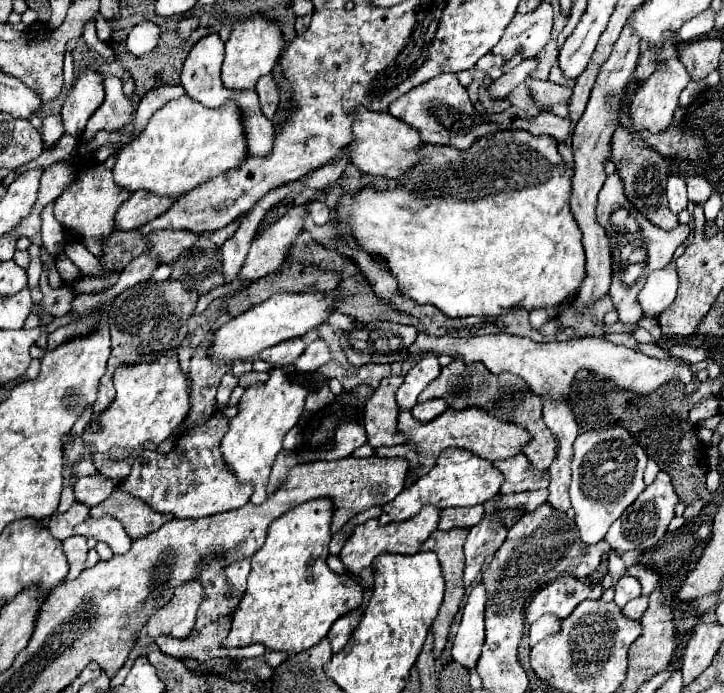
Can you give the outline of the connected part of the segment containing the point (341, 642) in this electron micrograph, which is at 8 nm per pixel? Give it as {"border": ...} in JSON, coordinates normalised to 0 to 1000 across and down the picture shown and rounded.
{"border":[[[488,880],[488,883],[477,886],[474,892],[468,892],[468,895],[457,903],[452,921],[454,921],[454,926],[457,926],[460,941],[471,941],[471,938],[479,932],[479,924],[485,921],[485,912],[490,912],[490,906],[493,906],[493,900],[496,900],[496,889],[499,889],[499,883],[496,883],[496,880]]]}

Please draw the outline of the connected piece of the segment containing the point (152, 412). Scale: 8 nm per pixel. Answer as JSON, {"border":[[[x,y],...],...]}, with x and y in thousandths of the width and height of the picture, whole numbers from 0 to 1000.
{"border":[[[222,514],[220,519],[209,525],[184,525],[184,528],[167,528],[159,537],[159,563],[162,574],[156,583],[142,595],[137,612],[140,623],[128,626],[117,620],[115,638],[131,652],[151,655],[153,644],[167,646],[189,646],[198,638],[209,635],[214,641],[222,641],[228,632],[239,626],[239,620],[258,603],[264,583],[261,583],[261,545],[247,531],[244,514]]]}

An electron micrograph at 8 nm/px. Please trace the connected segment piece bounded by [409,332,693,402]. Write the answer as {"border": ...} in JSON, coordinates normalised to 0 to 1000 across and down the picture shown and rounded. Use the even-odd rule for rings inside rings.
{"border":[[[698,479],[678,485],[659,485],[659,488],[626,488],[626,485],[604,488],[593,482],[576,482],[576,491],[568,496],[565,511],[581,514],[590,508],[620,511],[628,517],[634,517],[637,511],[637,517],[645,525],[667,522],[678,540],[689,540],[689,537],[714,540],[728,551],[733,566],[742,566],[742,571],[761,580],[775,580],[775,569],[786,569],[794,540],[804,532],[819,534],[827,543],[836,543],[847,551],[866,554],[866,560],[874,560],[880,566],[902,566],[905,560],[921,554],[924,548],[941,548],[952,554],[957,545],[952,525],[896,517],[885,508],[827,488],[791,488],[780,494],[736,494],[733,488],[709,485]]]}

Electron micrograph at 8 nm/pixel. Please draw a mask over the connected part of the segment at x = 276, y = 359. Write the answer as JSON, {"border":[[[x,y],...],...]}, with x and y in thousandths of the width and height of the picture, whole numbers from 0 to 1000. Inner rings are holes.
{"border":[[[407,488],[407,491],[396,491],[396,494],[388,494],[383,499],[374,499],[374,502],[366,502],[358,514],[372,522],[372,525],[380,525],[380,528],[396,528],[396,525],[405,525],[421,505],[421,494],[416,488]]]}

